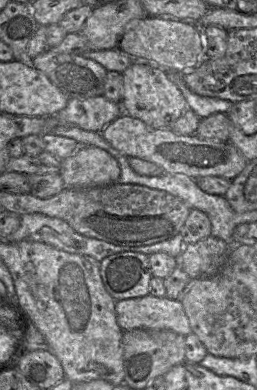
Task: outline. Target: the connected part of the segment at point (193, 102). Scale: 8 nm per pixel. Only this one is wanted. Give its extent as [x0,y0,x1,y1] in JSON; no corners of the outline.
[168,72,234,119]

